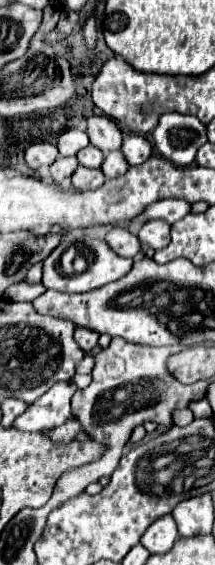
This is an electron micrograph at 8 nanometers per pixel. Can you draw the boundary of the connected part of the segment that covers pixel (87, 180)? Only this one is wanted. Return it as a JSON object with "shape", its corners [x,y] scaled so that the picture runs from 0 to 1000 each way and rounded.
{"shape":[[[367,294],[367,297],[340,304],[330,322],[340,322],[340,329],[349,329],[367,340],[395,340],[395,336],[442,336],[442,333],[460,333],[460,329],[488,322],[488,312],[479,312],[470,301],[423,301],[423,297]]]}

